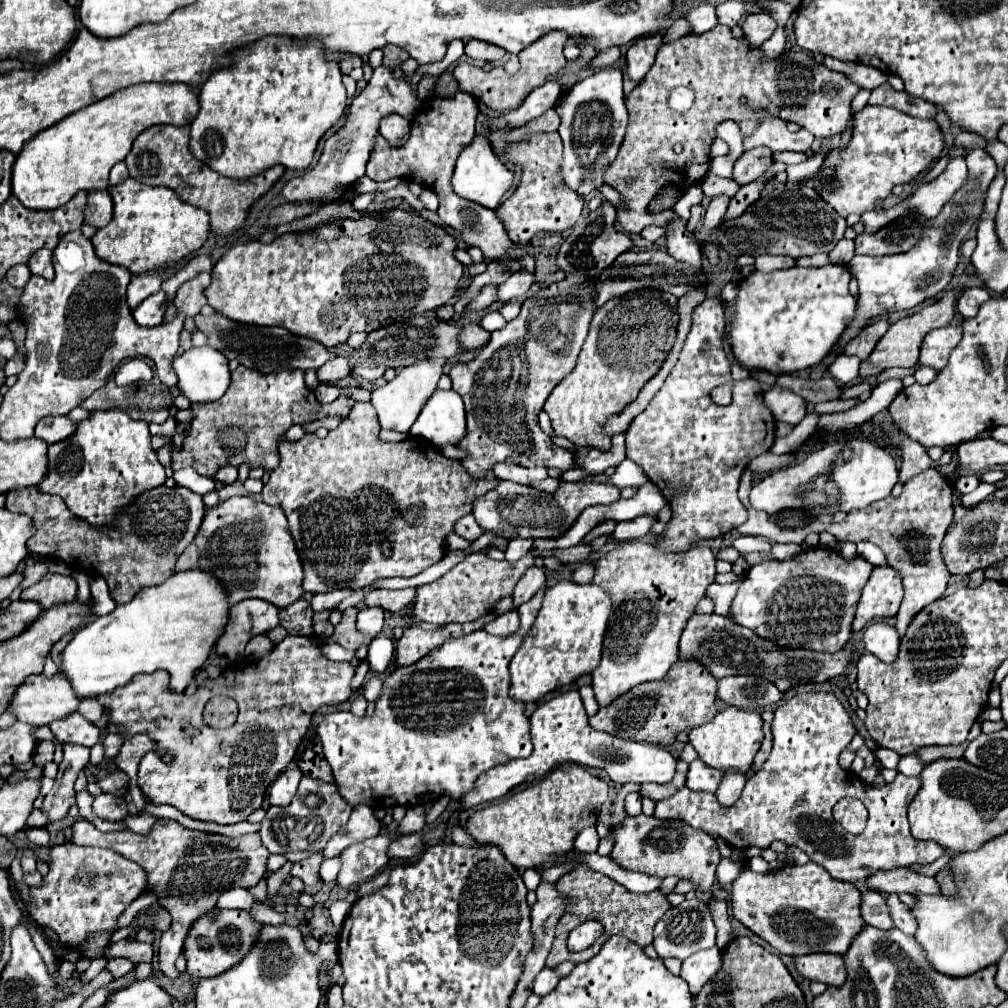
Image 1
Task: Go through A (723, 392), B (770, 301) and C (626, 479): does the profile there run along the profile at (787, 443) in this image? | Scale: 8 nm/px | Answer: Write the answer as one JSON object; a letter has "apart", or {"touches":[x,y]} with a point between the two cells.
{"A":"apart","B":"apart","C":"apart"}

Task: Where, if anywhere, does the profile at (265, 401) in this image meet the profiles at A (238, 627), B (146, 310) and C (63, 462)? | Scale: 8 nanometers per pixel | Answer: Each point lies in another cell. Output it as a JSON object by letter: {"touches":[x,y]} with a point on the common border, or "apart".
{"A":"apart","B":"apart","C":{"touches":[151,445]}}

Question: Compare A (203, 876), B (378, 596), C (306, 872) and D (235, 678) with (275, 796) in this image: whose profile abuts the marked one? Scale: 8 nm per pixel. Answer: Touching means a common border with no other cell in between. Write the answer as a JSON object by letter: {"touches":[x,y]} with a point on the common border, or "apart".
{"A":"apart","B":"apart","C":"apart","D":{"touches":[275,779]}}

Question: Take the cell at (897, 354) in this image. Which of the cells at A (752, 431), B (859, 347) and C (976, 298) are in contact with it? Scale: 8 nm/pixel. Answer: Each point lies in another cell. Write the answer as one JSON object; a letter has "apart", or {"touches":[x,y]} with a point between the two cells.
{"A":"apart","B":{"touches":[875,344]},"C":{"touches":[955,304]}}

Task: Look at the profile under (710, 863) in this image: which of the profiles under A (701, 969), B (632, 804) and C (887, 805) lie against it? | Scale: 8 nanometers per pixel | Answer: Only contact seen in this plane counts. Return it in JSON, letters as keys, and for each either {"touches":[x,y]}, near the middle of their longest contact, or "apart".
{"A":"apart","B":{"touches":[634,815]},"C":{"touches":[683,821]}}

